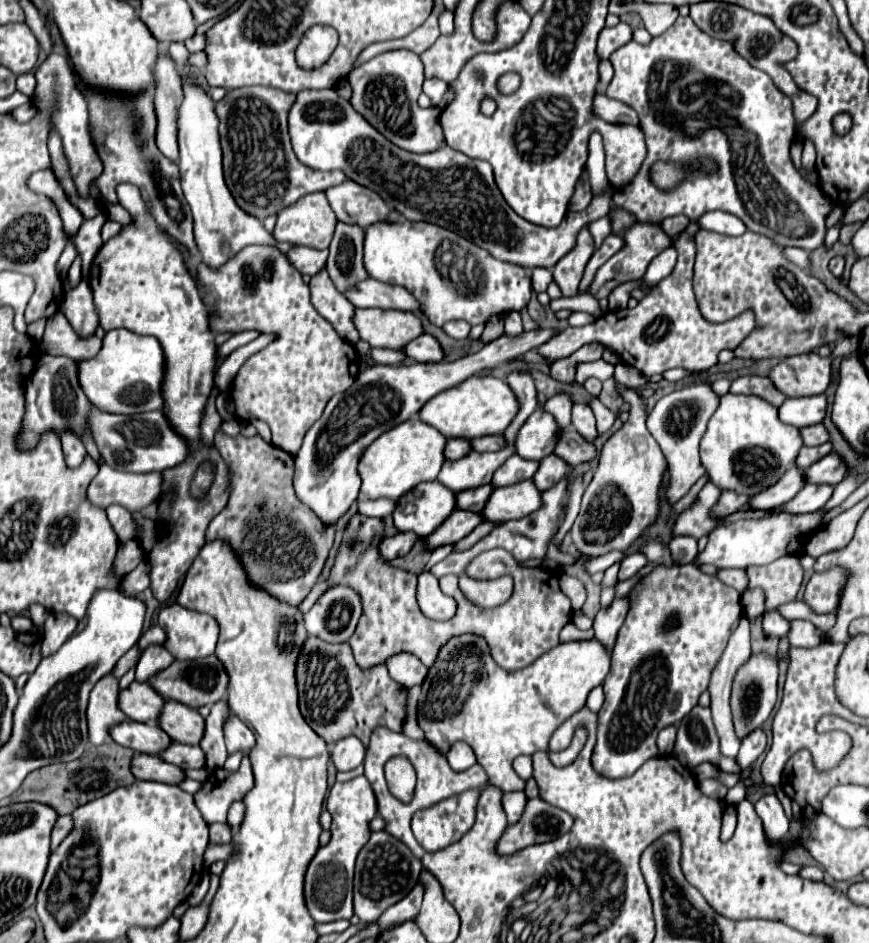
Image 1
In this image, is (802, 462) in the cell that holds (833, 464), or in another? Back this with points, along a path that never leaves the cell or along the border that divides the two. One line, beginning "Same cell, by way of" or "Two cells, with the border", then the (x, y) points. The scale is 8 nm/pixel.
Two cells, with the border (805, 470), (807, 470), (807, 468), (810, 468), (813, 464), (815, 464), (815, 462), (819, 462), (821, 458), (828, 456), (832, 451)

